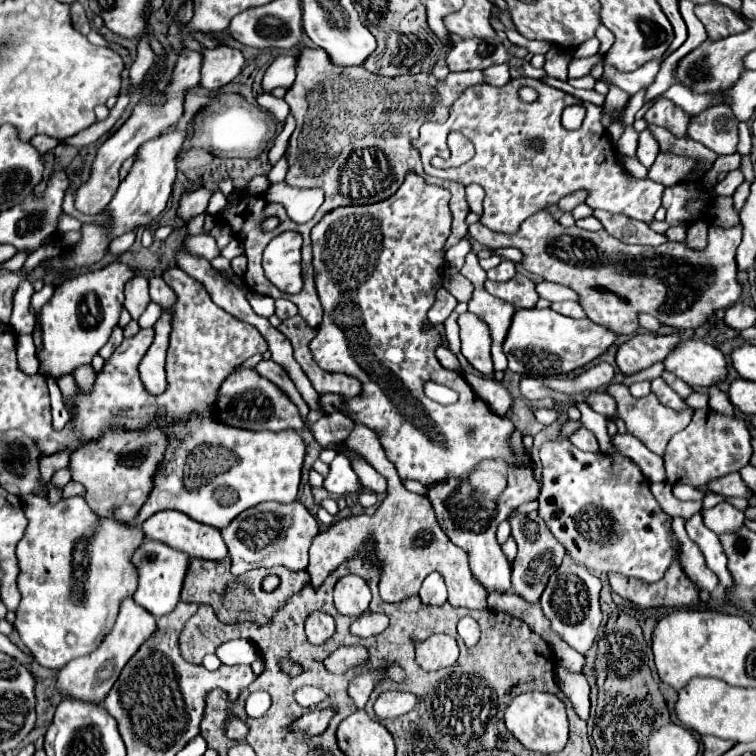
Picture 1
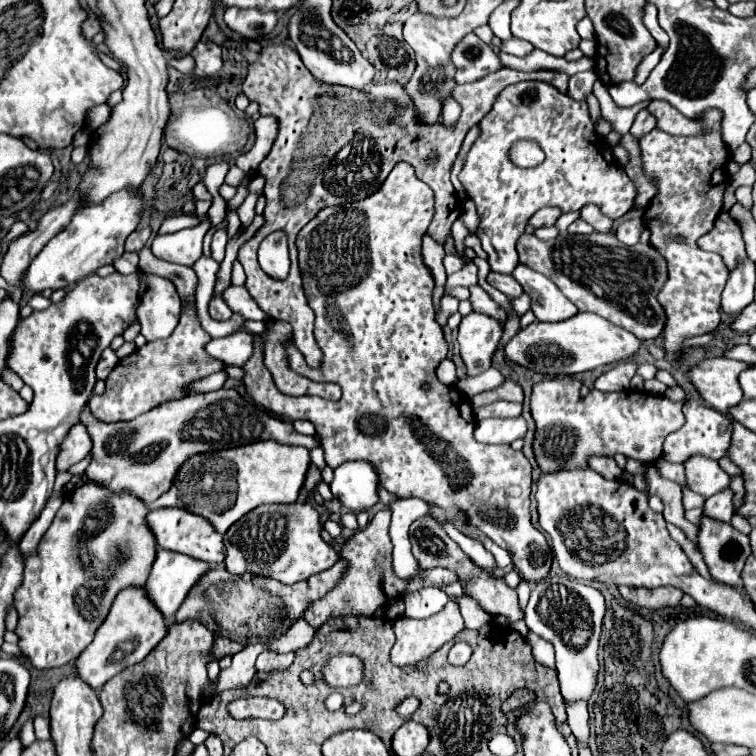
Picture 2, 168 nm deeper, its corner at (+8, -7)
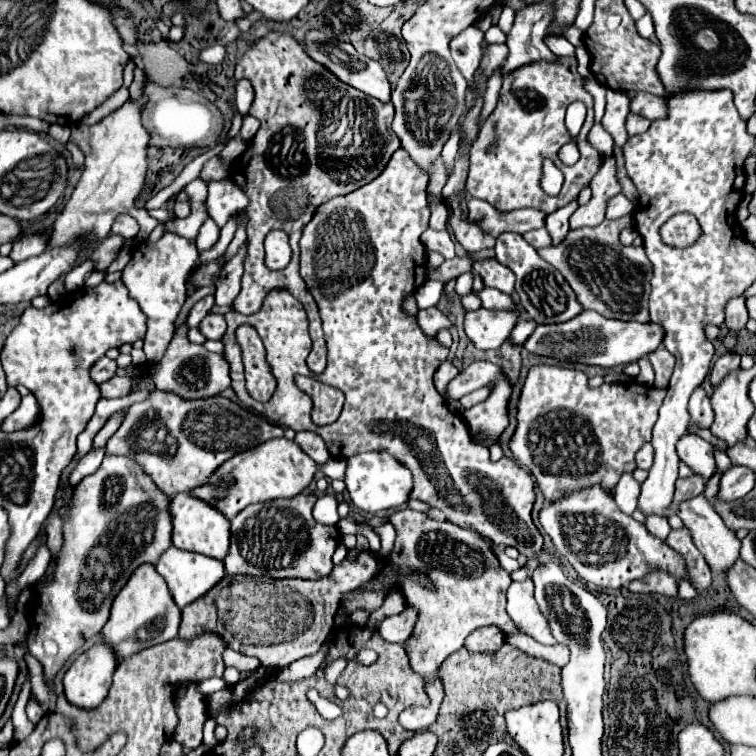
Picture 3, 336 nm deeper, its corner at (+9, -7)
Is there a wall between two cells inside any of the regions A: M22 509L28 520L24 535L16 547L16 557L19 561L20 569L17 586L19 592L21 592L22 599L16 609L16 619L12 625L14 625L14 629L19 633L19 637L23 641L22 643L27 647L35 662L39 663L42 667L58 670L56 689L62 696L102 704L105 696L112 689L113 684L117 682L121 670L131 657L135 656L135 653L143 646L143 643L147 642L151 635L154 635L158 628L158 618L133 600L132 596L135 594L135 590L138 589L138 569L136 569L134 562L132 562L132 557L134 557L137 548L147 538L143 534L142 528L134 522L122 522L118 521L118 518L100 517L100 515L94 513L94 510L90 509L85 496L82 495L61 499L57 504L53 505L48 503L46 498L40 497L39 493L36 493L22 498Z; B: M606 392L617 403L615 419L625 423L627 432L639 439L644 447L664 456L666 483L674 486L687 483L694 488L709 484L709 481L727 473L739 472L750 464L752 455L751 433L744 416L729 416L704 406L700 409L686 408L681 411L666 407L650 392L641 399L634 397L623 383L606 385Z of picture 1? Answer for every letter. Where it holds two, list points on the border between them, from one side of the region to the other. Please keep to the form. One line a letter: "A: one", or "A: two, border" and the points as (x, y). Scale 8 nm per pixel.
A: two, border (131, 596), (126, 596), (119, 603), (114, 623), (100, 643), (58, 670)
B: two, border (694, 410), (688, 423), (667, 442), (664, 455)

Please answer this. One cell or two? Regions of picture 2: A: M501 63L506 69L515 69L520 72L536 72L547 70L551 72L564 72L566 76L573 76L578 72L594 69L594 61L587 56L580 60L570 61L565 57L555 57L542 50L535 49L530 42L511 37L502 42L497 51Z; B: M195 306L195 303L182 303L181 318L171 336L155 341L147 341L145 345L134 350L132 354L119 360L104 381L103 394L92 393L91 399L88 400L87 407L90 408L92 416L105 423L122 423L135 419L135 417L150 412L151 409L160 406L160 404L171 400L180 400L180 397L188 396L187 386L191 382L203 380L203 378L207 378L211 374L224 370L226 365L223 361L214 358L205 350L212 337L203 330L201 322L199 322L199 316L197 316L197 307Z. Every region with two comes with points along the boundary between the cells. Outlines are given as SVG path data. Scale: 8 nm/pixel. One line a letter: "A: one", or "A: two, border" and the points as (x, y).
A: two, border (534, 49), (522, 57), (499, 50)
B: one

